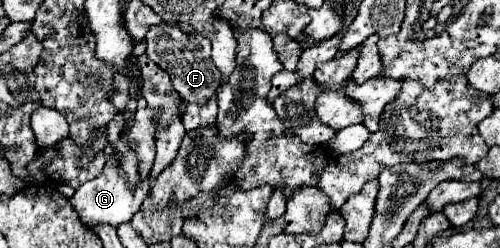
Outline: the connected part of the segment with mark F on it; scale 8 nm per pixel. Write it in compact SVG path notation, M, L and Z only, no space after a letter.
M162 23L162 25L152 27L148 31L146 43L148 43L146 55L170 75L170 81L172 81L174 89L182 95L184 101L204 105L216 95L216 89L220 87L222 75L210 59L210 43L208 43L206 37L202 37L196 31L186 33L178 25Z

